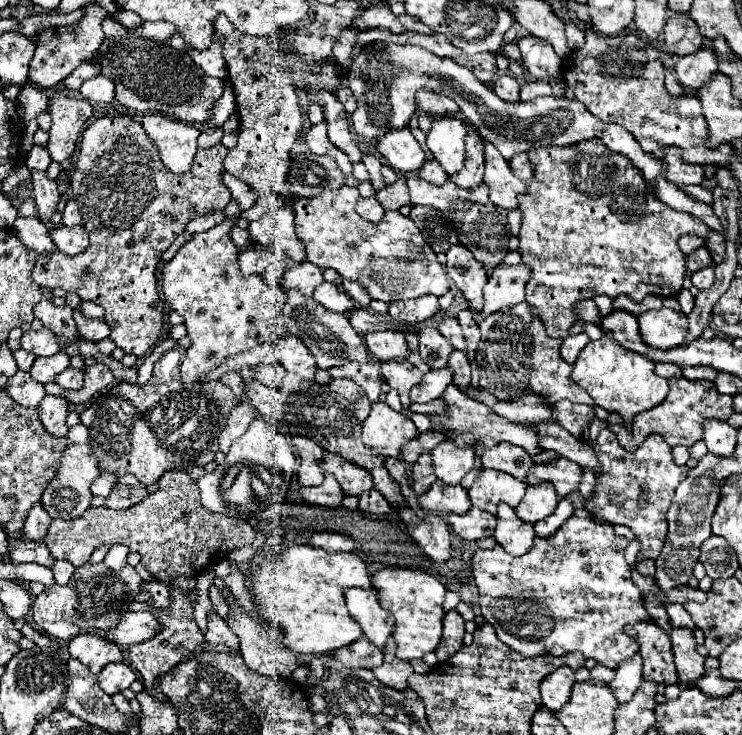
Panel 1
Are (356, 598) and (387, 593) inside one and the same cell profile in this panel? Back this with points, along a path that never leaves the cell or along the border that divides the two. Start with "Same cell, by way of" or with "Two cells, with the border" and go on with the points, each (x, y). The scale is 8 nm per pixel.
Two cells, with the border (377, 592), (378, 601), (380, 602), (380, 605), (384, 609), (387, 609), (394, 616), (393, 636)

